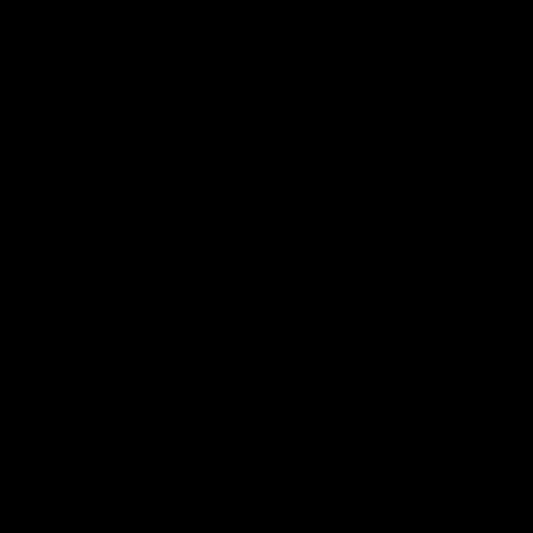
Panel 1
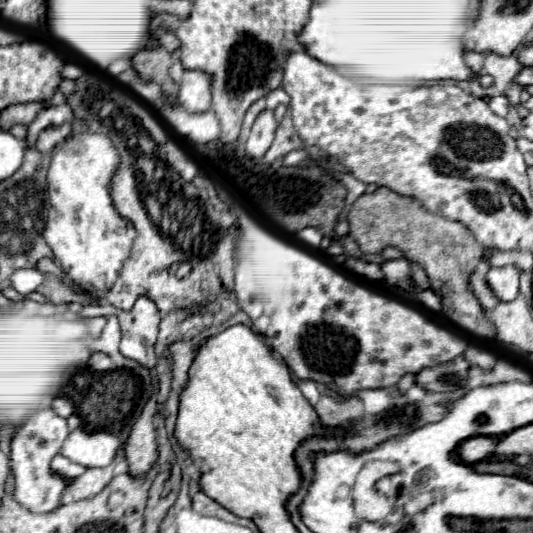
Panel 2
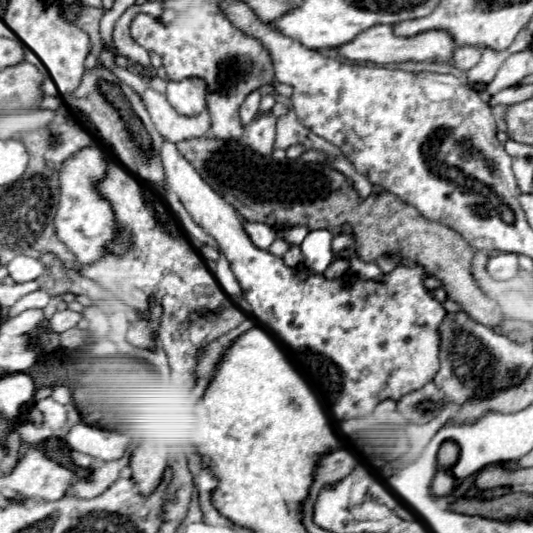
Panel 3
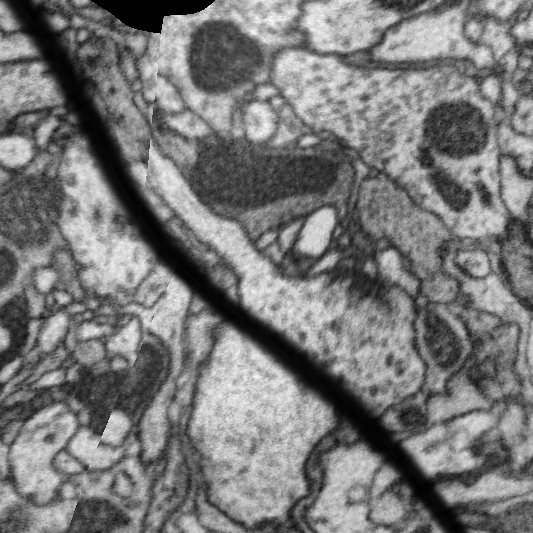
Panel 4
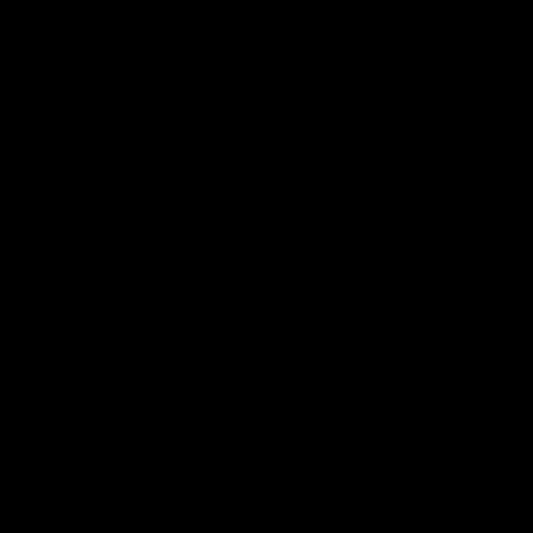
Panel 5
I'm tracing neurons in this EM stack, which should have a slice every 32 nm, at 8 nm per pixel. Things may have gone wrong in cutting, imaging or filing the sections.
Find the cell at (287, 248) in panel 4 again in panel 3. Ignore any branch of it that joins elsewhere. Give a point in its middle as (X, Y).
(294, 236)

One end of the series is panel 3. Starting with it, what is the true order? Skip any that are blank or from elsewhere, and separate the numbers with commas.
3, 2, 4

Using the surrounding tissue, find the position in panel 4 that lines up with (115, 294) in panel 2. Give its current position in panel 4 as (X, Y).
(139, 294)

